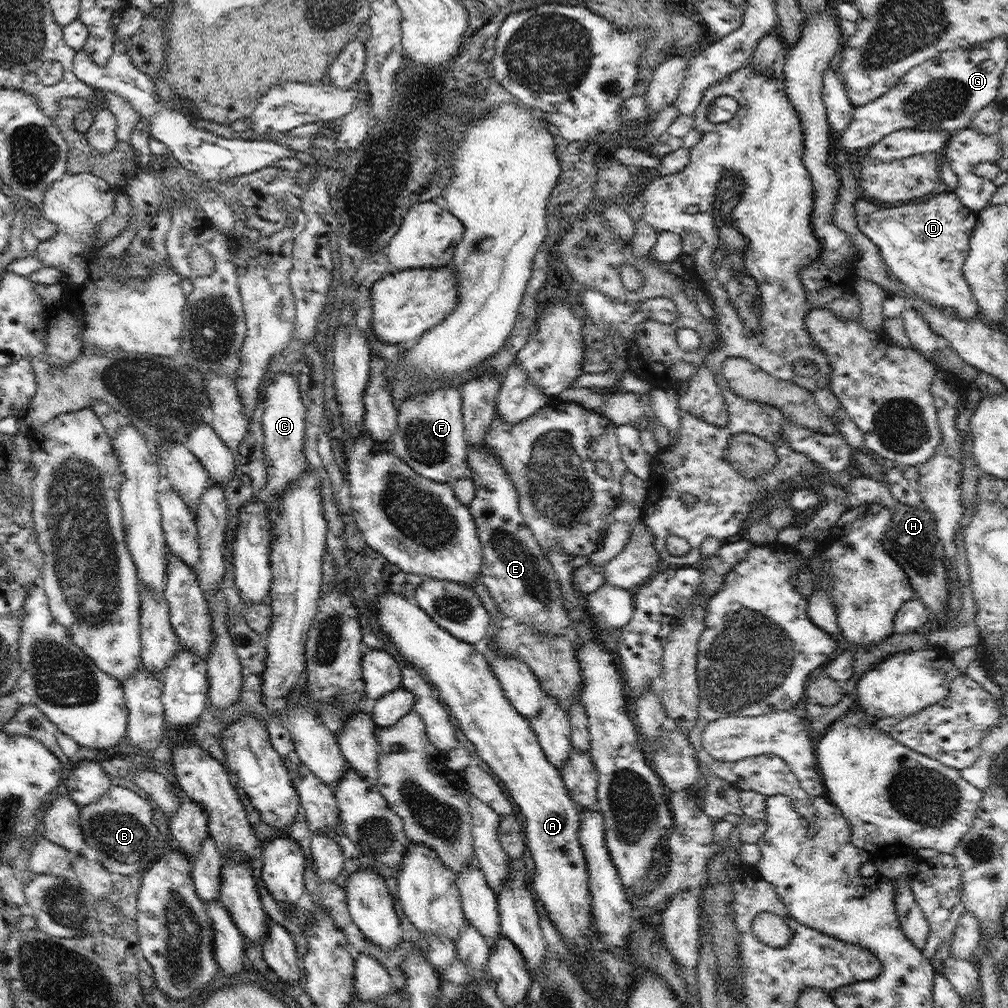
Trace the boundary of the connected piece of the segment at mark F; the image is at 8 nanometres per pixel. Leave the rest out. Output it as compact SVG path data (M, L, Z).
M439 387L430 392L414 393L400 404L397 428L390 449L414 472L436 482L450 483L470 478L469 444L465 438L462 410L462 388Z

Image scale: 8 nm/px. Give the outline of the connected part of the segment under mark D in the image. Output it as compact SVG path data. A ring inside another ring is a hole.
M955 192L900 206L879 206L861 196L854 208L858 228L878 246L886 266L908 290L915 290L925 302L941 308L943 314L957 314L961 320L971 320L980 314L963 273L977 213L964 206Z

